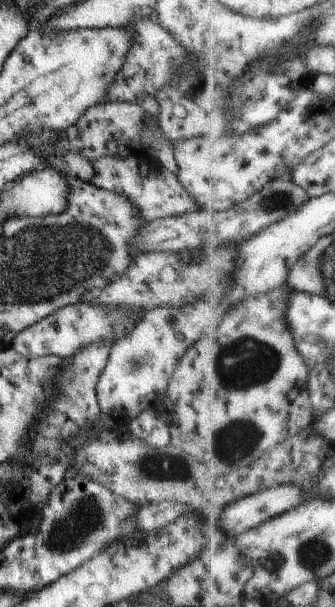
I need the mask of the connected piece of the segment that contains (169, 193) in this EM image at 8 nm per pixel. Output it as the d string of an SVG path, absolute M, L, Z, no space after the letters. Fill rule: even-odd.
M133 155L98 158L92 163L93 175L89 182L96 187L126 196L130 205L146 222L184 215L199 209L199 205L195 204L193 197L178 181L176 175L170 173L166 168L156 167L154 169L154 165L152 167L148 167L148 165L152 165L152 161L148 164L140 164ZM154 171L156 171L156 174L154 174Z

